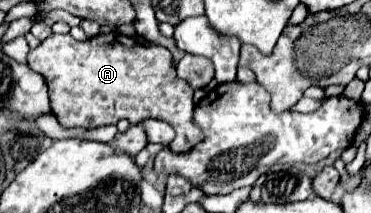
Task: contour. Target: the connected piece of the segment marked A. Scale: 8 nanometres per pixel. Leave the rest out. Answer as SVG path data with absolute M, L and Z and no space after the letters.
M119 32L99 34L77 42L71 34L53 34L29 52L29 68L41 74L49 86L51 114L63 128L93 130L127 118L139 124L145 118L169 122L177 136L169 148L189 152L205 136L193 122L193 88L181 80L171 64L171 52L161 46L143 46Z

